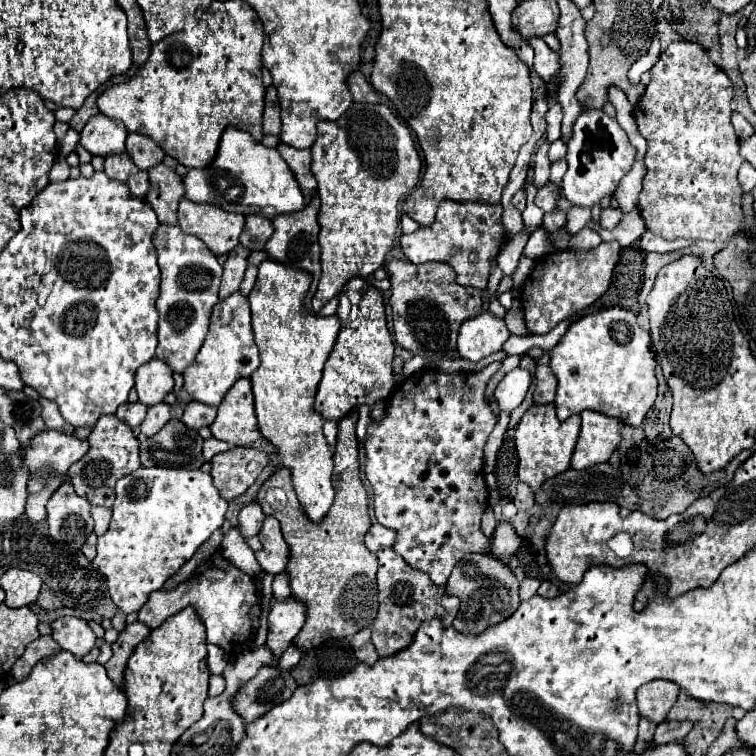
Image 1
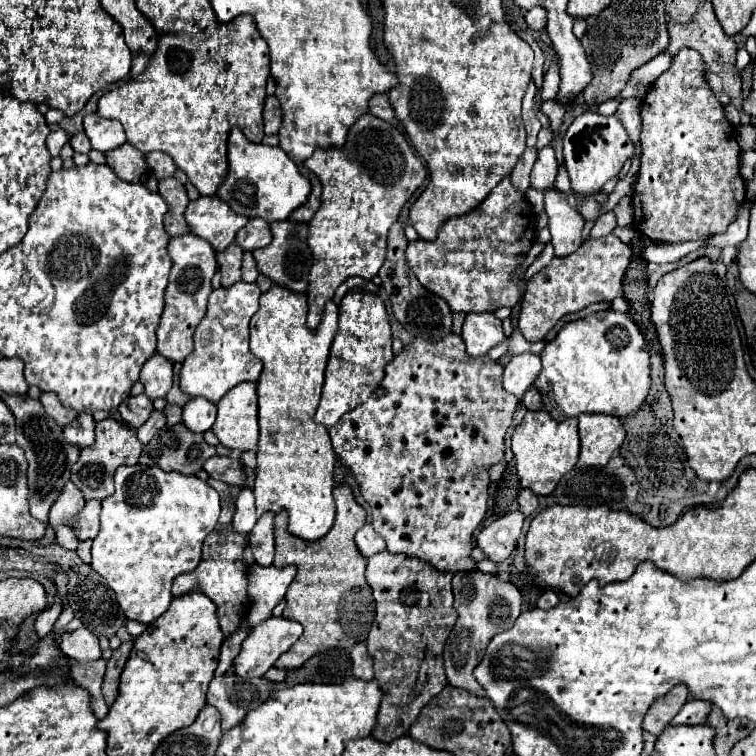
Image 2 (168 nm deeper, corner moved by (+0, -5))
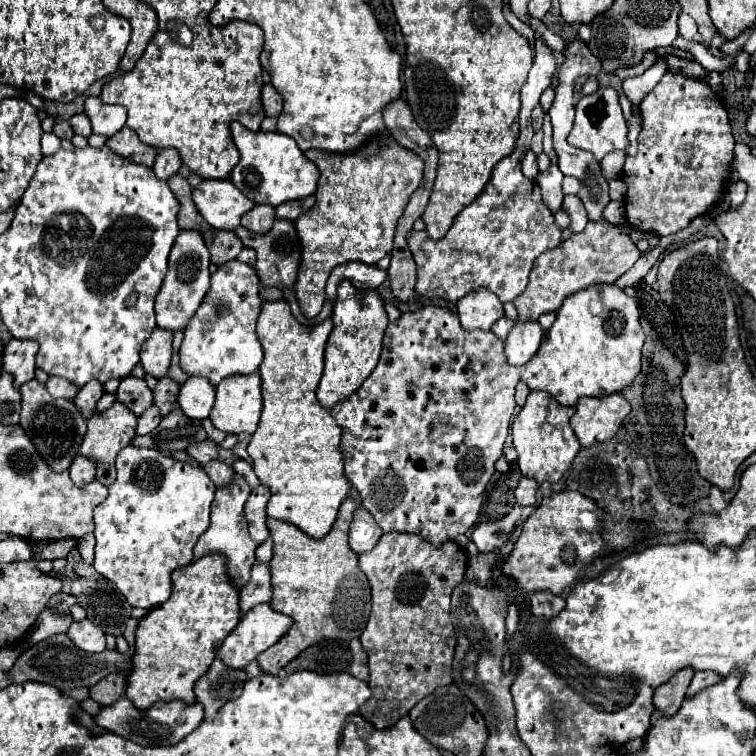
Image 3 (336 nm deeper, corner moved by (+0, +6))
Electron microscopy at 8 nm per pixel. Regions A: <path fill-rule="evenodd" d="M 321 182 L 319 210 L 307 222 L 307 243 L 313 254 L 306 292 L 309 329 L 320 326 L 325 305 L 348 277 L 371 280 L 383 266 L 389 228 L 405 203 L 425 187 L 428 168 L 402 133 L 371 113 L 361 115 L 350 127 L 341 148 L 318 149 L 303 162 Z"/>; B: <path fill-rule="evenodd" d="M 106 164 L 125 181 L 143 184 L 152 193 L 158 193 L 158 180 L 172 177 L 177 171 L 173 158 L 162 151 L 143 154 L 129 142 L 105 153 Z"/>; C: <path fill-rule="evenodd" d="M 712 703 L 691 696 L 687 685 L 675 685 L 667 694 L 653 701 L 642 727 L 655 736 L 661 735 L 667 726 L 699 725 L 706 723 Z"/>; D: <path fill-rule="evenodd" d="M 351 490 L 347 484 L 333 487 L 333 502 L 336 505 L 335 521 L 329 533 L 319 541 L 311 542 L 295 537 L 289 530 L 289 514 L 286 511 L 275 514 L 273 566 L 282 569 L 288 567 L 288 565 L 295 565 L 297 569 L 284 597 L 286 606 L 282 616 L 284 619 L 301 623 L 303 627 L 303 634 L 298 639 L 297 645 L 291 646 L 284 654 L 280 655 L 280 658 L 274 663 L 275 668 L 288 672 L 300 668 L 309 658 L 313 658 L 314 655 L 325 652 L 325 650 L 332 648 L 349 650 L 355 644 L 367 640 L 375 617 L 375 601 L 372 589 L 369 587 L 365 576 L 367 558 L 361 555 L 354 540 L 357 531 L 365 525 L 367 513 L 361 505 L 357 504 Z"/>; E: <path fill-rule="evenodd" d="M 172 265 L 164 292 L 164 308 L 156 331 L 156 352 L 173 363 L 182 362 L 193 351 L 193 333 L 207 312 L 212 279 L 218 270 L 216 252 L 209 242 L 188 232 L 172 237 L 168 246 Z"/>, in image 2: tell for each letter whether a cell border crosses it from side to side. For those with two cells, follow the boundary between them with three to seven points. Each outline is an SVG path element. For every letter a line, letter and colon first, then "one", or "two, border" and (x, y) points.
A: one
B: two, border (145, 154), (144, 160), (147, 166), (158, 179)
C: two, border (691, 696), (670, 721), (670, 725)
D: one
E: one

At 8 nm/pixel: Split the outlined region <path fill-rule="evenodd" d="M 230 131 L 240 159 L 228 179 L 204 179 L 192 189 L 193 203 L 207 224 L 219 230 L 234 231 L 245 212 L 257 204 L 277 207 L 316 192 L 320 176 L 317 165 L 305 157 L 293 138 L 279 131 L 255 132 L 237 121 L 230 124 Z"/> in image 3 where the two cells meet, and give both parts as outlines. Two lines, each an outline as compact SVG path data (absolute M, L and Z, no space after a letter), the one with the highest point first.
M233 121L230 131L240 159L228 176L229 181L255 205L280 206L290 200L299 200L316 192L319 181L317 165L305 157L290 136L281 132L252 131L241 122Z
M204 179L192 189L192 199L207 224L227 231L236 230L245 212L256 206L229 179Z

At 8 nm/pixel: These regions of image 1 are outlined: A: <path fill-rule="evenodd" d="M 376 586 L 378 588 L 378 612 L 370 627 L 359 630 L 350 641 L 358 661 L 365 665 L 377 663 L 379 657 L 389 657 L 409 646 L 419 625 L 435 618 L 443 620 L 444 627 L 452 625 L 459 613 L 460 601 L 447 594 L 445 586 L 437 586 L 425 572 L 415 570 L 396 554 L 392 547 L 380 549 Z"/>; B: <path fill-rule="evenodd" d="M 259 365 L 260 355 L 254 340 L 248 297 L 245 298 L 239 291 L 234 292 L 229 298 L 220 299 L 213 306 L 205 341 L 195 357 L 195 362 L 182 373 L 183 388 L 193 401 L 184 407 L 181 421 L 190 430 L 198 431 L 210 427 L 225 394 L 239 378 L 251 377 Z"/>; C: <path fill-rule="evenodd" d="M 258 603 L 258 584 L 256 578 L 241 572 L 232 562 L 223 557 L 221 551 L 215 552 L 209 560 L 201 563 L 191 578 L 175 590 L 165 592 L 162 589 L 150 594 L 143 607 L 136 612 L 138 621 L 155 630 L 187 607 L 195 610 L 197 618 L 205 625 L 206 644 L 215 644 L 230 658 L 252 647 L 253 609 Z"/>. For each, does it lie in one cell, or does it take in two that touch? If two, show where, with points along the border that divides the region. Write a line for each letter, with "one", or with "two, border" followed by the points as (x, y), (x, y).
A: two, border (370, 627), (371, 641), (379, 656)
B: two, border (193, 401), (200, 401), (217, 408)
C: one

